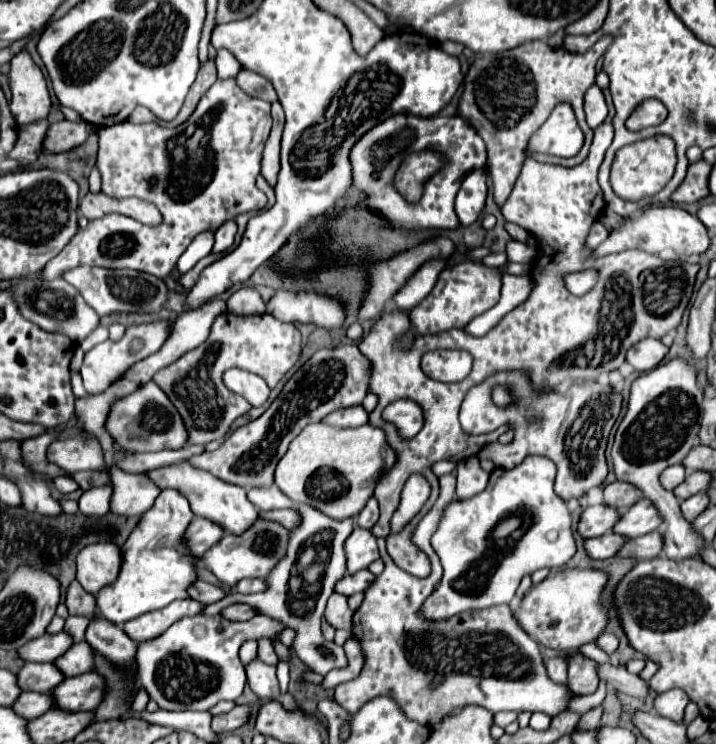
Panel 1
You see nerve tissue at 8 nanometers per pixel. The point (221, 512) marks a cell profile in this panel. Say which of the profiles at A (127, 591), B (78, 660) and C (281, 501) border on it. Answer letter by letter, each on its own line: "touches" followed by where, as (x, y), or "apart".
A: touches (183, 495)
B: apart
C: touches (250, 501)

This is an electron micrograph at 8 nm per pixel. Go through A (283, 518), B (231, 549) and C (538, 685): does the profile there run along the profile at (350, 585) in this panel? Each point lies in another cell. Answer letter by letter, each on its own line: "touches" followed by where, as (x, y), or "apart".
A: apart
B: apart
C: touches (371, 584)

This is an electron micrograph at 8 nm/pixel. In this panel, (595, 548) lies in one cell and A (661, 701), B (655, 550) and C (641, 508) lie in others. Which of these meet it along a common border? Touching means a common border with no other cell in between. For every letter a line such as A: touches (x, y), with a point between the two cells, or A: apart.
A: apart
B: touches (620, 547)
C: touches (618, 534)

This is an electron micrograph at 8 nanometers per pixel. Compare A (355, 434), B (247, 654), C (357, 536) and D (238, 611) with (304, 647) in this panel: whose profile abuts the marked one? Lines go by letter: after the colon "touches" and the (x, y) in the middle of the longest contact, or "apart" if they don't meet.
A: touches (329, 515)
B: apart
C: touches (344, 548)
D: touches (245, 603)

